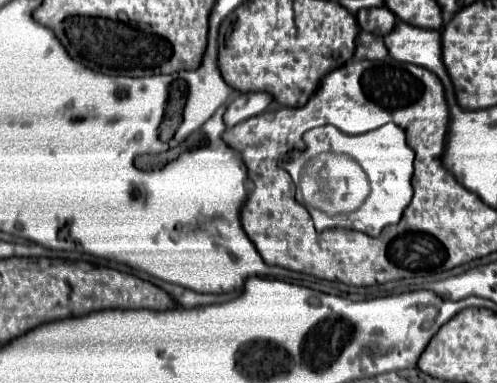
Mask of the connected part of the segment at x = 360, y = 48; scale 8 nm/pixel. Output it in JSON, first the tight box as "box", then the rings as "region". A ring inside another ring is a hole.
{"box":[355,31,387,59],"region":[[[359,31],[357,43],[355,43],[355,57],[357,59],[385,59],[387,47],[383,43],[383,37],[369,35],[367,31]]]}

